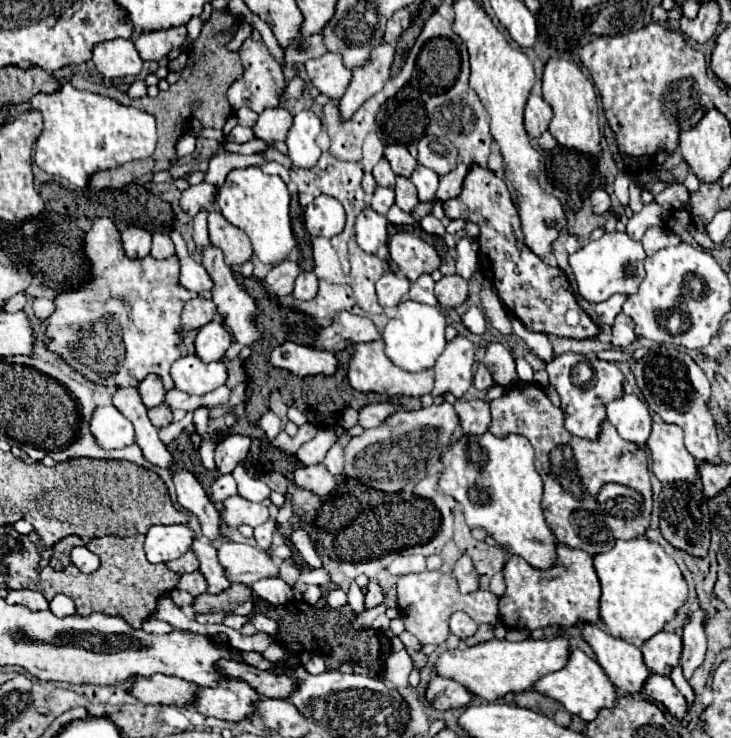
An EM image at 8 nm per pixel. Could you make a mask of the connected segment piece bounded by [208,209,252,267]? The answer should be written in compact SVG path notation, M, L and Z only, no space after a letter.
M212 209L208 213L208 231L210 243L224 253L224 259L230 267L242 265L252 257L248 235L244 231L238 231L238 227L230 227L218 209Z

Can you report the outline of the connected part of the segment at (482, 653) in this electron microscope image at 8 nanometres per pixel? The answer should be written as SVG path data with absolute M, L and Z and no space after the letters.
M552 637L552 639L524 639L518 643L510 643L506 639L492 639L468 649L452 649L444 651L434 665L434 671L442 677L450 677L470 689L474 695L486 701L498 701L506 693L522 693L528 691L538 679L548 673L560 671L566 667L570 657L570 639L568 637Z

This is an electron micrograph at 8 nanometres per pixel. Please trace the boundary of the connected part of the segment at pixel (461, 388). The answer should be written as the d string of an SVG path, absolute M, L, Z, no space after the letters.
M456 335L436 359L436 385L432 397L444 395L450 391L454 397L462 397L472 385L474 373L474 343L468 337Z

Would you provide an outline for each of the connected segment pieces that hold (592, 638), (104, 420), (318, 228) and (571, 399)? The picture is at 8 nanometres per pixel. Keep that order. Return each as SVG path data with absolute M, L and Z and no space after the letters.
M582 625L582 635L596 653L596 661L602 665L610 681L620 693L642 693L650 669L642 659L642 651L632 643L612 637L600 625Z
M114 405L96 407L90 421L90 429L96 441L100 443L100 447L104 449L122 449L134 443L134 441L128 441L128 439L134 439L132 425Z
M326 195L316 197L304 211L304 225L312 237L336 237L346 223L344 207Z
M562 353L556 355L548 365L546 371L550 375L550 385L558 391L562 399L562 411L566 415L566 429L584 439L596 439L600 431L600 423L606 419L606 403L616 399L624 393L622 389L622 371L616 363L602 361L594 355L590 359L586 355L576 353Z

